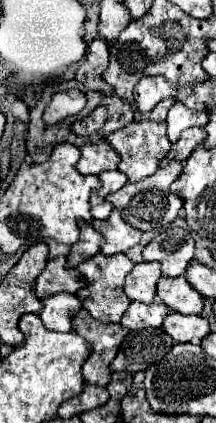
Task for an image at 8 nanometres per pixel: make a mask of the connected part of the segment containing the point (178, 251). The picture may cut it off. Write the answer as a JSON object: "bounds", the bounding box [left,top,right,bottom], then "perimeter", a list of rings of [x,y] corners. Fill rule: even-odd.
{"bounds":[143,227,193,277],"perimeter":[[[169,227],[143,249],[143,259],[159,261],[165,277],[179,277],[193,259],[193,237],[185,229]]]}

